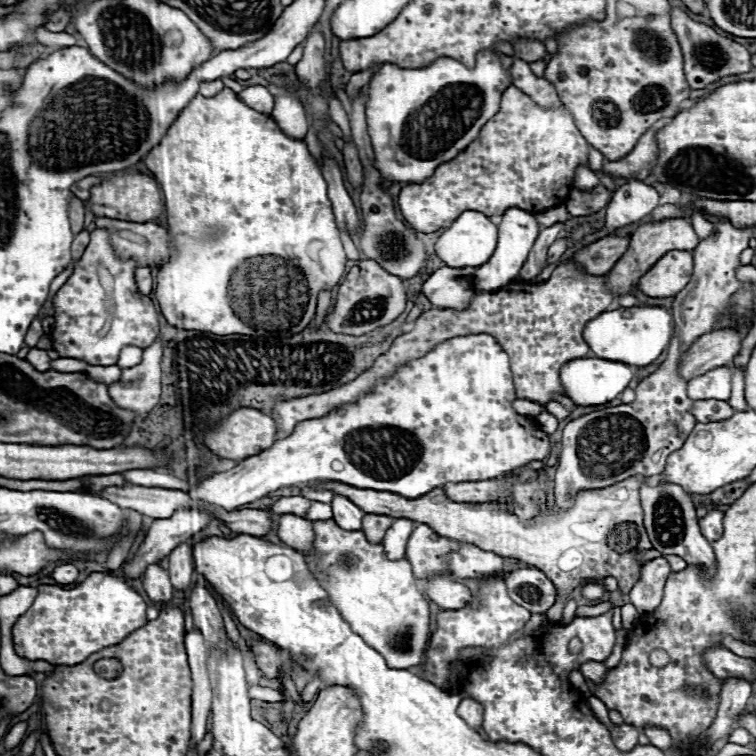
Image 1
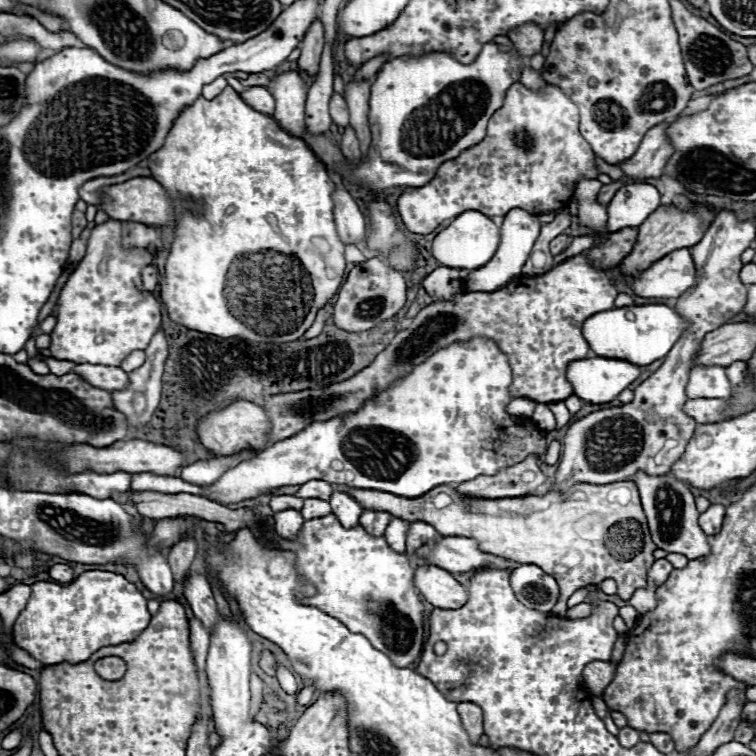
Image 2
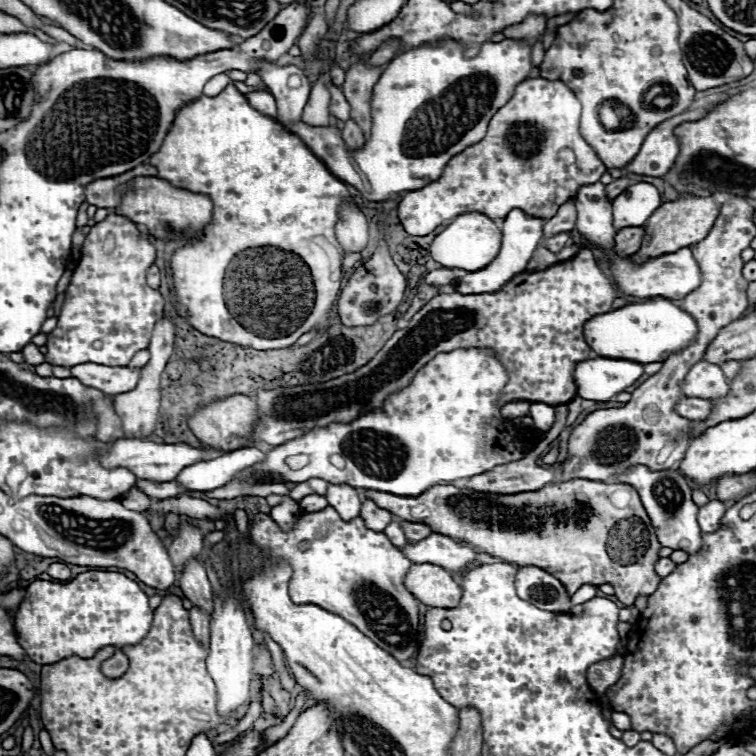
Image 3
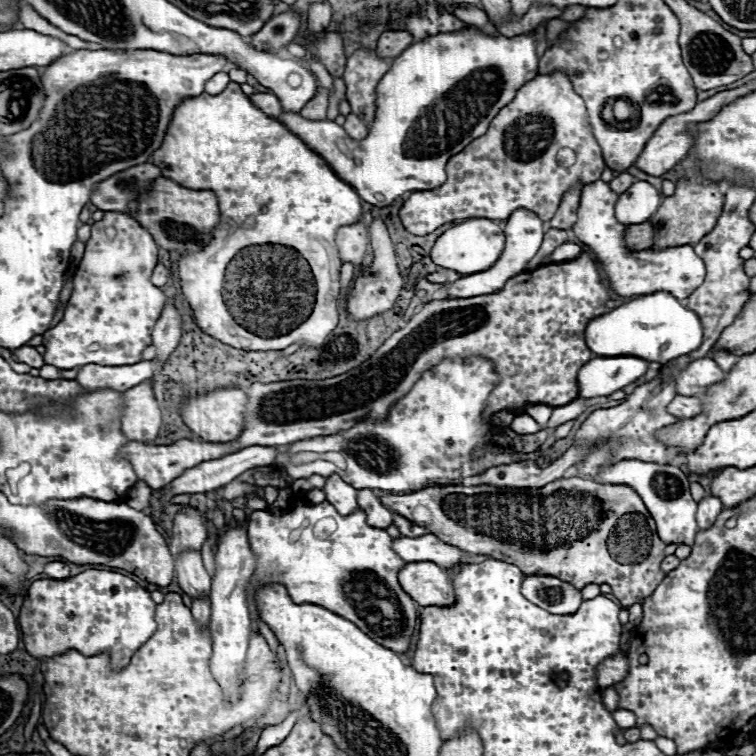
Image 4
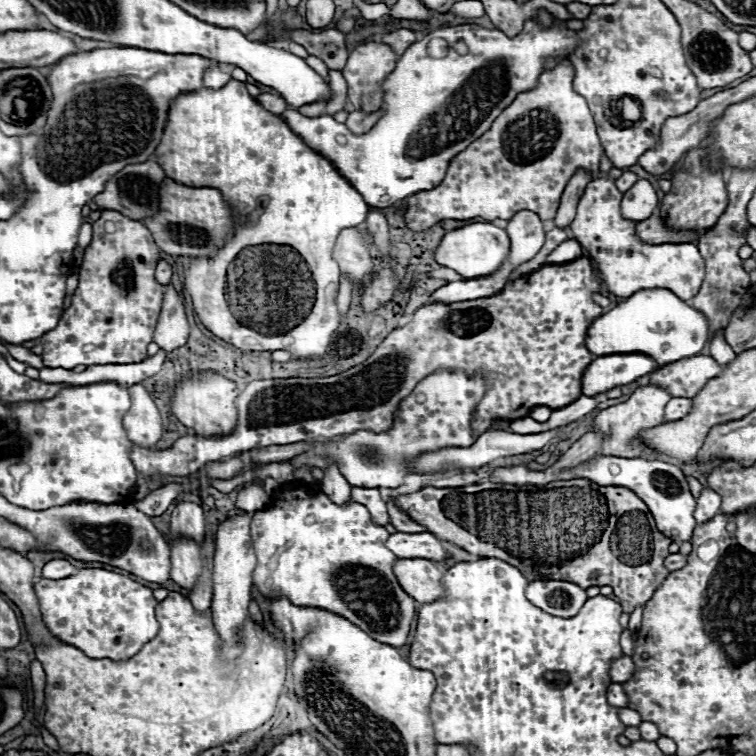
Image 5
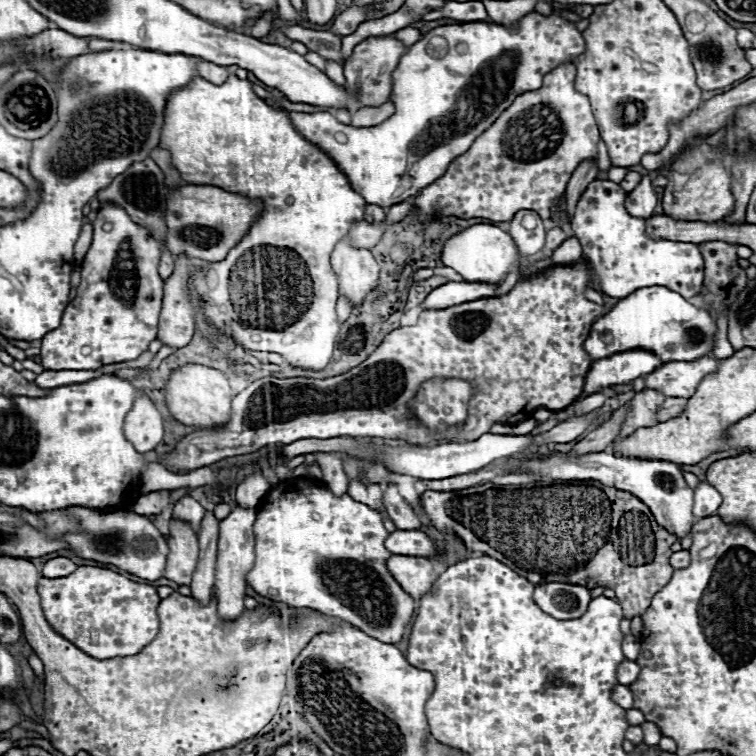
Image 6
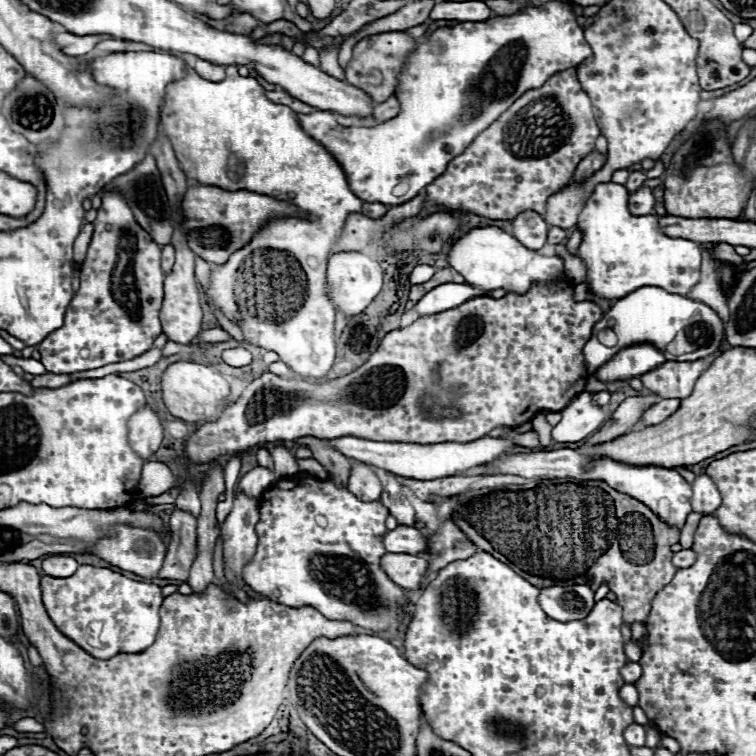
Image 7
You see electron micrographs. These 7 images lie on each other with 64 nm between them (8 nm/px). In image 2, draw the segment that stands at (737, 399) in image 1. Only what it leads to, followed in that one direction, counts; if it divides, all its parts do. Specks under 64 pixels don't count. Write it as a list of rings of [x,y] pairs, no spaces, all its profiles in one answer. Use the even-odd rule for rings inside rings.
[[[732,362],[728,368],[726,368],[726,376],[730,378],[730,382],[734,384],[734,386],[738,386],[742,380],[744,380],[744,372],[746,372],[746,362]]]

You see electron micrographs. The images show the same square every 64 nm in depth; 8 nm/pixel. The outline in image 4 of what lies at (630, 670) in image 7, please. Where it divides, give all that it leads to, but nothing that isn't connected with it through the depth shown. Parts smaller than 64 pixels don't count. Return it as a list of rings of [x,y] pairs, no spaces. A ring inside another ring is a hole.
[[[616,654],[614,658],[608,658],[598,666],[598,672],[596,672],[598,686],[604,690],[612,684],[622,682],[622,678],[626,678],[626,670],[628,670],[628,658],[624,654]]]

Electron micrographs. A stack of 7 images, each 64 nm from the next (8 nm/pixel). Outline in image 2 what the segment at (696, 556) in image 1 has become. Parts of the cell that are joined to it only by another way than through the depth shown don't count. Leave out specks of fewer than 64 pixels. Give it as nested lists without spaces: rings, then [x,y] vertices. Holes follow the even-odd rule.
[[[642,470],[630,480],[638,486],[642,506],[648,516],[648,528],[652,534],[652,540],[656,542],[658,548],[664,548],[668,552],[678,552],[688,556],[690,560],[702,558],[710,554],[710,546],[706,542],[706,534],[698,526],[698,510],[694,504],[694,496],[688,488],[688,484],[678,482],[674,474],[660,474],[660,476],[648,476],[642,474]]]

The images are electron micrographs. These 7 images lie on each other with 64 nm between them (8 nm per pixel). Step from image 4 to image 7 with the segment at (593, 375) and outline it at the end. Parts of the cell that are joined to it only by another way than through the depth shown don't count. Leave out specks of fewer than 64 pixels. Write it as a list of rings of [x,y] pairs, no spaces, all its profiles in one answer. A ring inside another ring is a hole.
[[[638,342],[632,346],[622,348],[612,360],[596,370],[596,378],[602,382],[610,380],[630,380],[642,376],[644,372],[654,370],[656,366],[664,364],[664,354],[650,342]]]

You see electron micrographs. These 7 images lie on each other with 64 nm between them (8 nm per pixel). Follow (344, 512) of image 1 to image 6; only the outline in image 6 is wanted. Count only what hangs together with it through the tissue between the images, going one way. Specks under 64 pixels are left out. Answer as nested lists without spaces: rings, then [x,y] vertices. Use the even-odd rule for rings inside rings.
[[[314,452],[316,462],[322,466],[322,482],[336,494],[342,496],[348,492],[348,476],[344,472],[344,460],[340,458],[340,454],[334,452]]]

